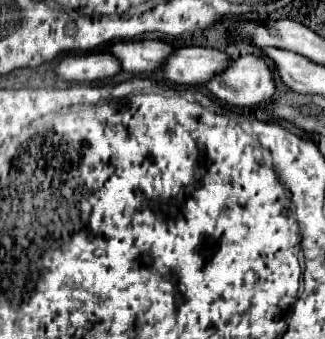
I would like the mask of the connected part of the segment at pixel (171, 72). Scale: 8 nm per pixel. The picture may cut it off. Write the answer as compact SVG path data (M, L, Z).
M179 48L169 56L165 70L159 74L171 82L187 84L187 86L201 86L209 82L209 78L221 74L221 70L229 68L229 58L225 52L215 48Z

